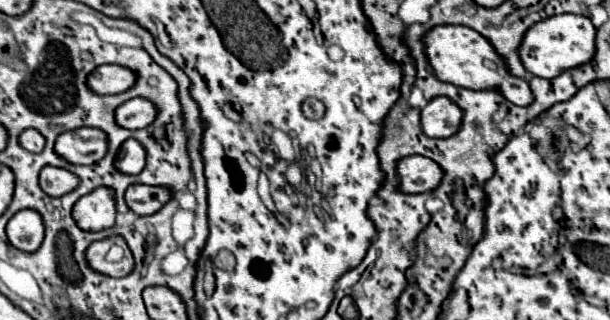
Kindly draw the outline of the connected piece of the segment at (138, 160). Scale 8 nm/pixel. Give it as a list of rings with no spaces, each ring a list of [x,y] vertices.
[[[130,138],[126,140],[120,150],[118,150],[118,158],[116,158],[116,168],[124,174],[140,174],[146,166],[146,150],[144,146]]]

